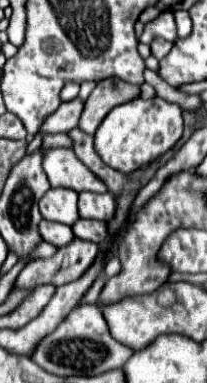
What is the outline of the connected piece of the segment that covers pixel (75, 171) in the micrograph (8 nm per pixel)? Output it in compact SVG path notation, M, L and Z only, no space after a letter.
M49 149L43 159L43 169L51 181L51 187L67 187L77 193L107 193L107 185L95 177L71 149Z

